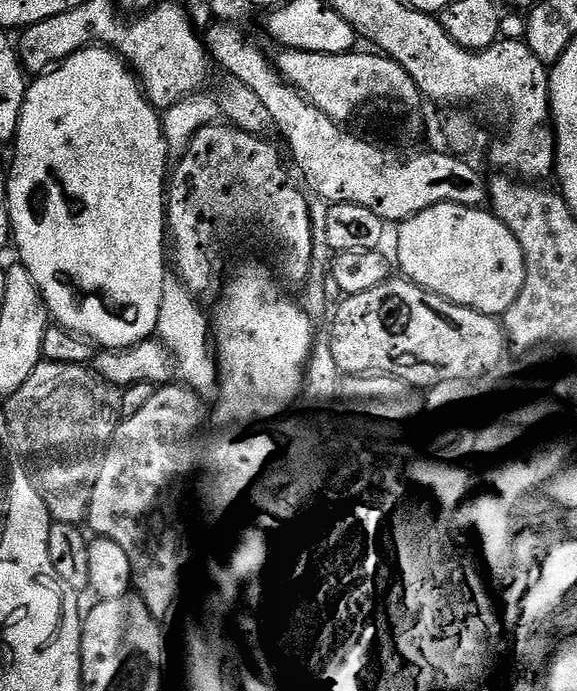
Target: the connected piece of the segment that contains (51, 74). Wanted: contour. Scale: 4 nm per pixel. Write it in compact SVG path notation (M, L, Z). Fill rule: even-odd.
M103 46L79 48L72 56L61 60L51 70L37 75L29 83L28 93L22 102L20 121L16 127L12 168L8 173L8 218L12 222L11 239L20 251L19 263L38 286L51 319L64 328L95 340L101 349L124 348L147 340L158 326L158 306L162 306L162 282L166 275L166 168L168 140L164 137L161 113L145 96L135 73L116 52Z

